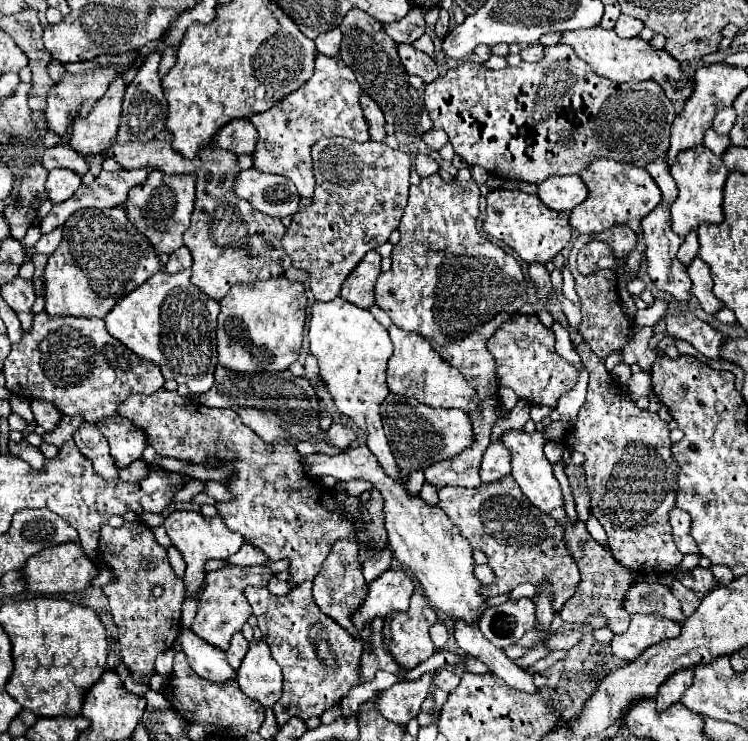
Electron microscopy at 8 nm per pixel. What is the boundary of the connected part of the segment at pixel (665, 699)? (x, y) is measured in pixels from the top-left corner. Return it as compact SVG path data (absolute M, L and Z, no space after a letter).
M685 668L685 670L677 670L675 674L671 674L661 686L659 686L659 692L657 692L657 710L665 710L669 708L671 704L679 702L681 694L691 686L693 682L693 668Z

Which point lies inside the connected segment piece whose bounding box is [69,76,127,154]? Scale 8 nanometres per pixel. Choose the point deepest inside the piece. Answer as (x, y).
(92, 134)

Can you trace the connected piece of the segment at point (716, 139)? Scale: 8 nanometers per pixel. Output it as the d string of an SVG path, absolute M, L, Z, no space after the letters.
M707 130L703 144L705 144L705 146L707 146L707 148L713 152L713 154L721 156L721 154L723 154L723 152L729 148L731 140L729 140L729 136L721 136L721 134L713 132L713 130Z

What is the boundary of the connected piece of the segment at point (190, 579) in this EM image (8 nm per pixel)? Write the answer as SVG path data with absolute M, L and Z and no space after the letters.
M175 510L171 512L165 522L163 522L173 546L177 550L181 550L185 562L187 562L187 570L185 570L185 584L187 584L187 596L191 596L193 592L197 592L197 586L203 582L205 578L205 562L211 558L229 558L231 554L235 554L241 546L243 546L243 538L237 532L231 532L229 528L225 528L223 520L219 516L207 518L199 512L187 512L187 510Z

